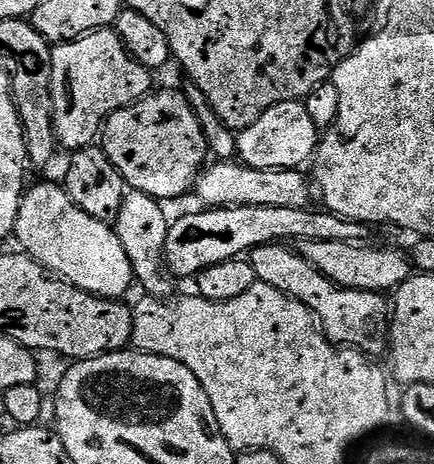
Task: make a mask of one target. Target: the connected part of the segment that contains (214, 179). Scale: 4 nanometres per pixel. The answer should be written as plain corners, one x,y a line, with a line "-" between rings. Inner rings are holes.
214,162
203,167
196,181
196,193
210,208
284,206
309,208
312,184
305,171
297,168
248,168
241,162
-
211,167
211,168
210,168
-
307,180
307,181
306,181

